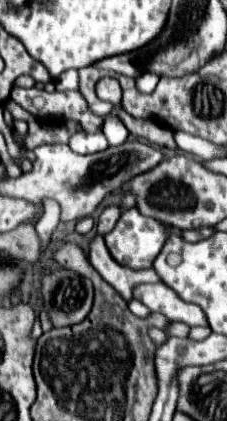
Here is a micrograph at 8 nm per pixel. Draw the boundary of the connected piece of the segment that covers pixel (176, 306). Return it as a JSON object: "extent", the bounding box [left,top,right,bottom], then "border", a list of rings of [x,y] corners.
{"extent":[134,282,206,326],"border":[[[162,282],[140,284],[134,290],[134,298],[148,306],[150,312],[160,312],[172,322],[184,322],[188,326],[206,324],[206,316],[196,304],[184,302],[176,292],[172,292],[172,288],[166,288]]]}

